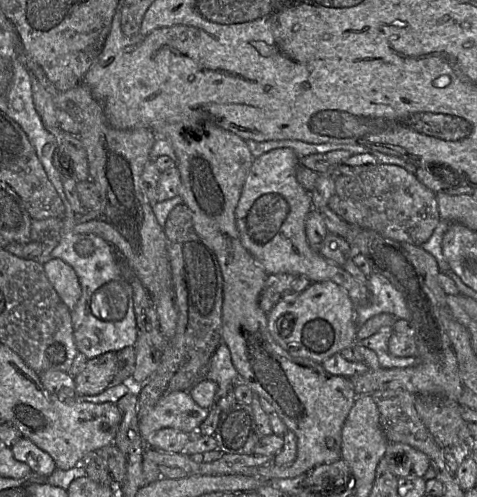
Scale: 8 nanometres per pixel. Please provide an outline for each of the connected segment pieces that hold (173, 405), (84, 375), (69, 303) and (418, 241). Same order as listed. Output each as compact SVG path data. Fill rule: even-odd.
M189 391L169 393L139 421L141 438L145 444L148 438L162 428L172 428L191 435L198 434L198 428L209 414L208 408L199 406Z
M107 352L88 359L84 369L74 377L76 396L94 396L105 391L116 373L117 352Z
M59 258L49 260L43 267L60 299L72 311L82 294L75 270Z
M378 164L357 175L336 174L335 192L328 201L328 207L348 224L378 232L383 237L421 246L432 235L440 221L436 194L424 186L416 175L394 164Z

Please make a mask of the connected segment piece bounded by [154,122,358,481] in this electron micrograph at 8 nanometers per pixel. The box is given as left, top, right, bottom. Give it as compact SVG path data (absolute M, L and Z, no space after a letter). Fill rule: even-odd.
M175 122L175 123L168 123L164 124L156 129L154 132L157 136L163 137L167 139L176 154L176 162L175 165L177 166L179 173L180 173L180 187L179 187L179 195L183 199L183 203L189 208L192 214L192 223L195 232L197 235L207 244L207 246L213 250L215 253L222 273L223 278L223 305L222 305L222 331L221 331L221 338L222 342L224 342L230 350L232 363L241 376L242 381L248 385L251 390L258 394L260 397L265 398L275 409L276 413L280 417L280 419L284 422L286 427L292 431L297 437L297 455L295 460L289 464L284 466L279 466L273 463L269 463L268 465L263 465L259 467L246 467L241 469L240 474L245 476L255 476L259 477L265 481L270 481L275 478L295 478L302 474L307 473L314 467L325 464L325 463L332 463L341 458L341 432L344 425L344 422L352 409L356 398L358 397L353 384L351 383L349 378L343 376L336 376L328 373L321 363L317 363L308 358L302 357L294 357L291 356L287 351L285 351L280 345L278 345L273 338L271 337L268 327L267 327L267 313L265 313L259 307L259 295L262 292L264 287L264 283L267 279L267 273L264 269L257 263L254 257L243 247L240 241L240 236L238 229L236 227L235 222L235 209L237 207L241 191L250 170L251 164L253 163L254 157L248 147L248 144L245 140L237 136L236 134L223 129L211 122Z

